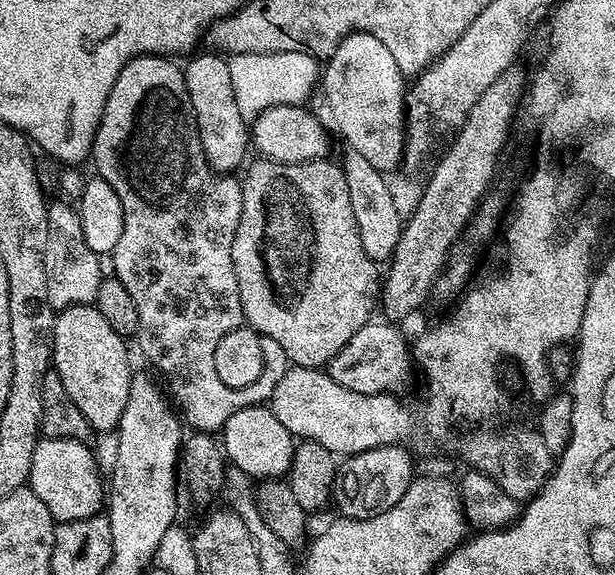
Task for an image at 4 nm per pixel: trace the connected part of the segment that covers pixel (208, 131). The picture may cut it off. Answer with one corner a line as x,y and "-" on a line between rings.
207,52
201,57
193,56
193,61
183,66
184,82
190,95
198,135
202,139
202,151
210,167
215,173
232,175
237,172
236,168
239,170
245,164
244,156
250,153
250,125
242,111
238,111
238,99
234,99
227,60
219,52

